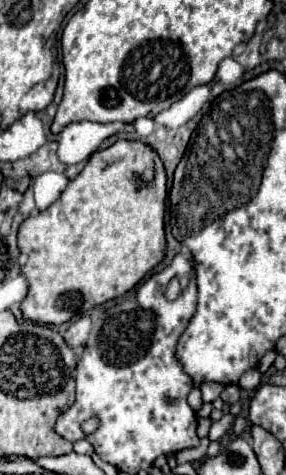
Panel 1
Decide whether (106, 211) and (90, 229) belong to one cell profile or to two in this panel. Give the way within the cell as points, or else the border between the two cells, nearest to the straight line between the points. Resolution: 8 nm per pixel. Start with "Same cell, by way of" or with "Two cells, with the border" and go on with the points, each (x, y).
Same cell, by way of (97, 219)

